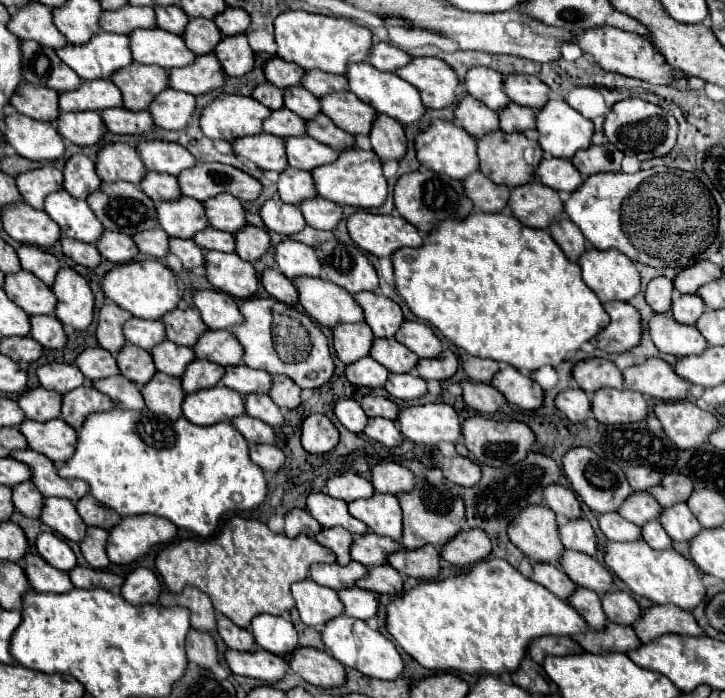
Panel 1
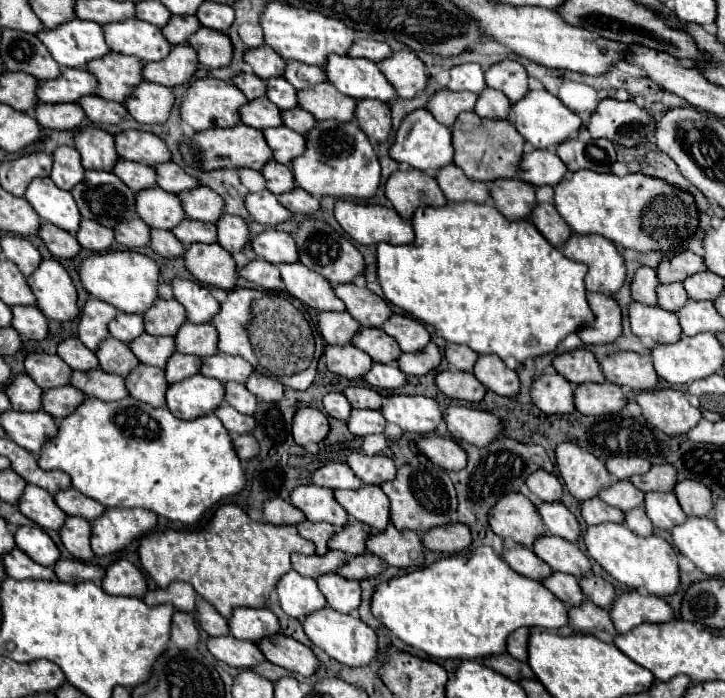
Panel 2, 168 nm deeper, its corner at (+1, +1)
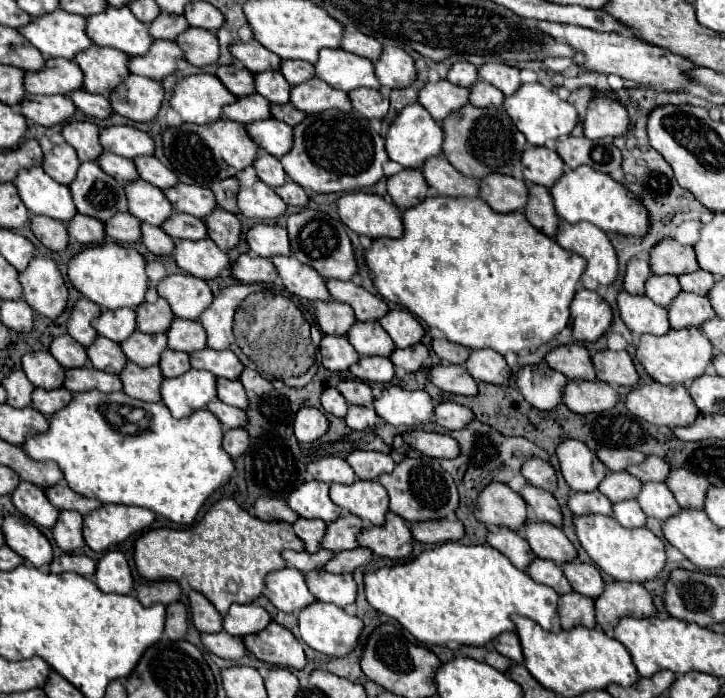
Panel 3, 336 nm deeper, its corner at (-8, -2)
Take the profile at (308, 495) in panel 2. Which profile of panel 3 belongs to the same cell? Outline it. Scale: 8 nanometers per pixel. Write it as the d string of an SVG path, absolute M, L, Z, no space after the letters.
M319 480L303 482L293 492L289 492L285 502L301 518L319 518L333 522L337 520L337 516L341 516L341 508L329 498L329 484Z

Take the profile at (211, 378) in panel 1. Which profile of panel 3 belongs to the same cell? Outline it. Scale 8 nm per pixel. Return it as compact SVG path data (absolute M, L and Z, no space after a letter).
M165 350L161 354L161 374L165 378L175 378L181 376L183 372L187 372L191 368L189 364L189 354L185 352L173 352L173 350Z

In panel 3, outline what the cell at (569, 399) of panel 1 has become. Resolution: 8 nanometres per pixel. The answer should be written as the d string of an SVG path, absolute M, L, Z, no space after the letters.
M541 362L537 366L523 366L523 370L517 372L515 382L531 406L539 410L553 410L561 402L567 378Z

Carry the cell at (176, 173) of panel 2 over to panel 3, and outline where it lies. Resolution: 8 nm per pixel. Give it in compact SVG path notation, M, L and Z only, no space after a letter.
M139 156L135 162L135 168L139 172L139 176L147 182L151 182L157 188L171 188L173 184L177 184L177 176L163 166L155 156Z

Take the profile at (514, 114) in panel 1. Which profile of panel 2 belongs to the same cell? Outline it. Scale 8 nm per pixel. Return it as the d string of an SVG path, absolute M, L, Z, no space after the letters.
M486 89L484 93L480 93L478 103L476 103L476 113L480 117L508 119L510 111L512 111L512 101L508 101L504 93L494 91L494 89Z

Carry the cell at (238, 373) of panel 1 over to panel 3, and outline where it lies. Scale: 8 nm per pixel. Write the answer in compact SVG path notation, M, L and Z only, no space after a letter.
M197 350L189 354L191 358L191 368L195 370L207 370L215 376L223 376L229 380L237 380L243 364L239 362L239 358L231 352L231 350Z

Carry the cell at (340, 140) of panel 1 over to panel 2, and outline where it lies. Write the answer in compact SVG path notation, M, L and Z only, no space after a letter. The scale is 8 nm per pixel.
M302 107L290 109L290 111L282 111L282 119L284 119L286 127L290 127L292 131L296 131L300 135L308 133L308 129L312 129L312 125L316 125L316 119L312 117L312 113L304 111Z

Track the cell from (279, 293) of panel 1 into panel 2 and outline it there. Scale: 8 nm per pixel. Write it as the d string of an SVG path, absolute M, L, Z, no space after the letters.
M258 259L258 261L250 261L246 267L240 269L240 277L256 283L258 287L266 289L266 291L282 291L284 283L280 277L280 271L276 265Z

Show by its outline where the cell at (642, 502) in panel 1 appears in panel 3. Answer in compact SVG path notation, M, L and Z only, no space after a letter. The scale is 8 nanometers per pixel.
M607 472L605 480L599 484L599 492L605 494L611 502L633 500L641 490L641 480L631 476L629 472Z

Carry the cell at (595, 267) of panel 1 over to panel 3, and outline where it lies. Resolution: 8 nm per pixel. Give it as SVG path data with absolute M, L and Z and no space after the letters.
M561 222L555 240L559 246L587 260L587 268L581 276L581 284L587 290L599 290L617 278L617 254L607 234L593 228L593 224Z

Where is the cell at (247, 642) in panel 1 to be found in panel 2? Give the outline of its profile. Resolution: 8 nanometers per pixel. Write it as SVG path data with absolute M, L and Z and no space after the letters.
M198 599L196 619L198 619L200 627L202 627L210 637L228 635L228 623L226 623L226 619L220 617L220 613L216 613L216 609L214 609L208 601L204 601L204 599Z

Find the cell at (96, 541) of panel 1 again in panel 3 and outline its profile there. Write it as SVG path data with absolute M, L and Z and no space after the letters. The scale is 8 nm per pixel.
M59 510L57 524L53 526L55 544L63 552L75 552L75 550L79 550L81 546L85 546L81 528L83 528L83 516L79 512Z

